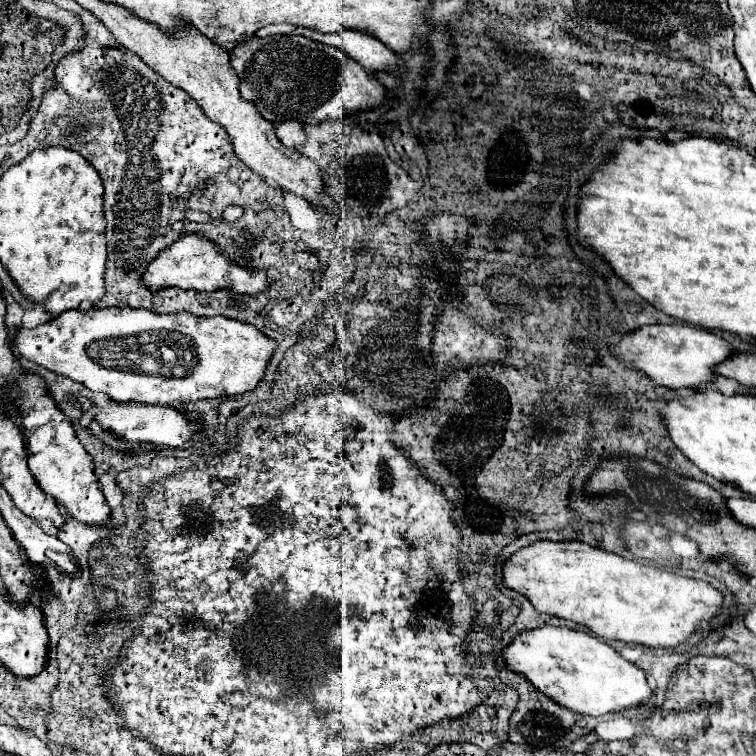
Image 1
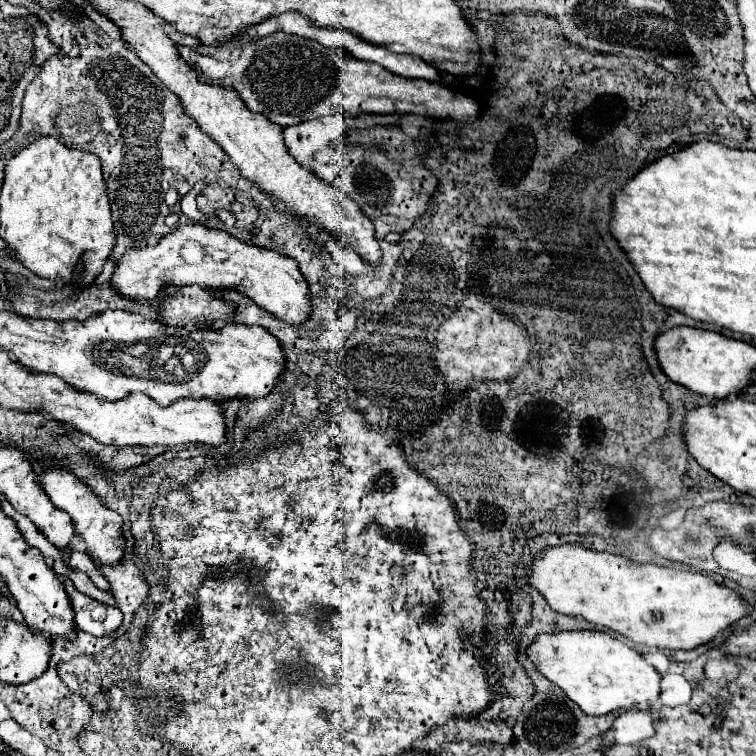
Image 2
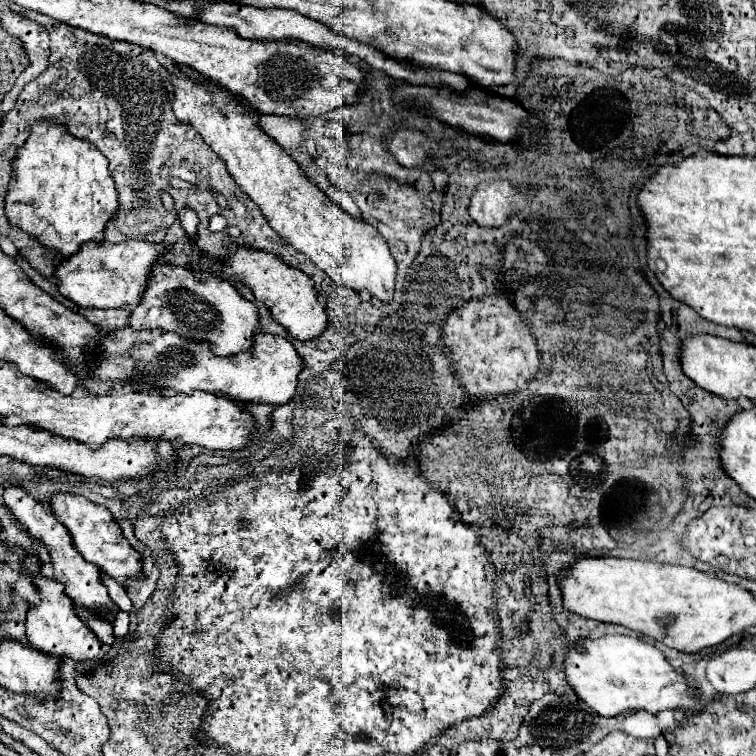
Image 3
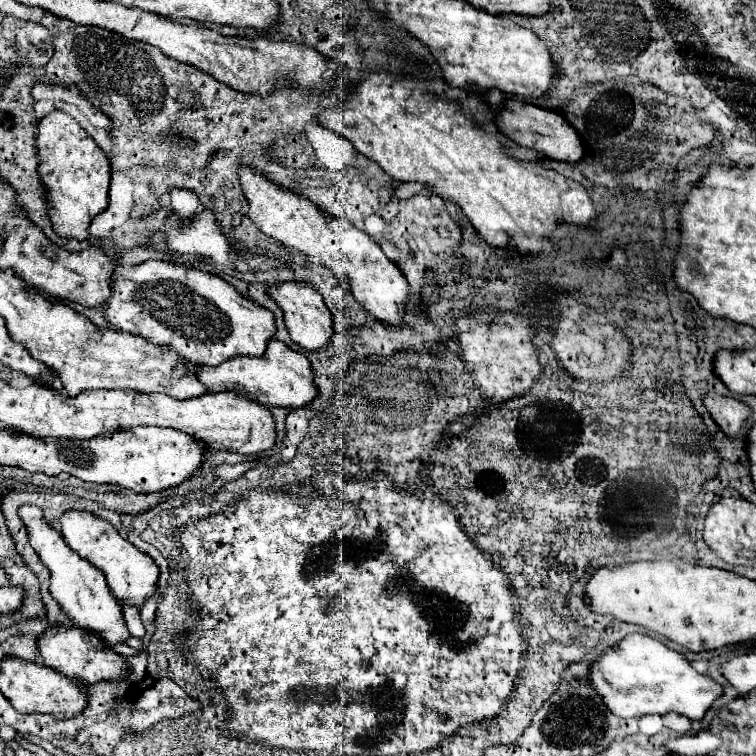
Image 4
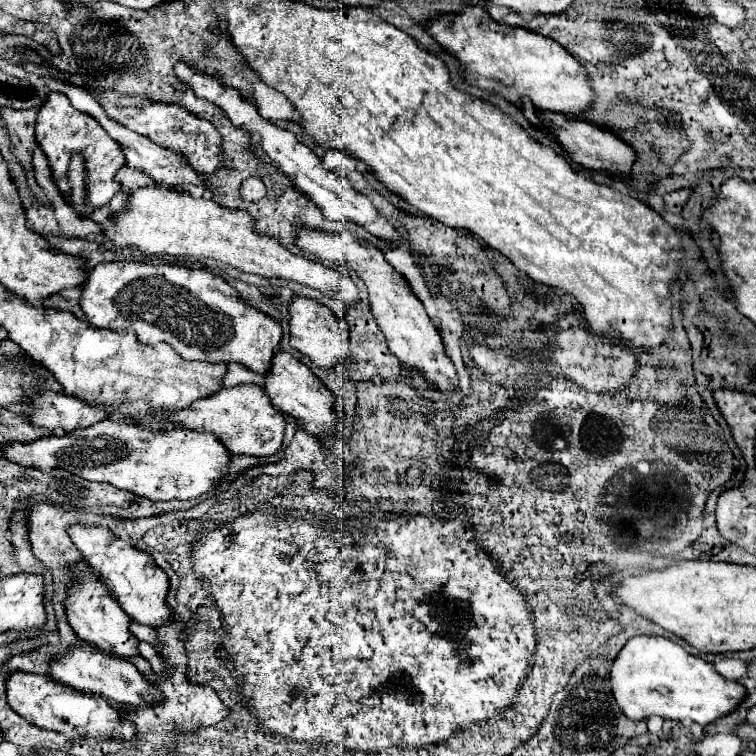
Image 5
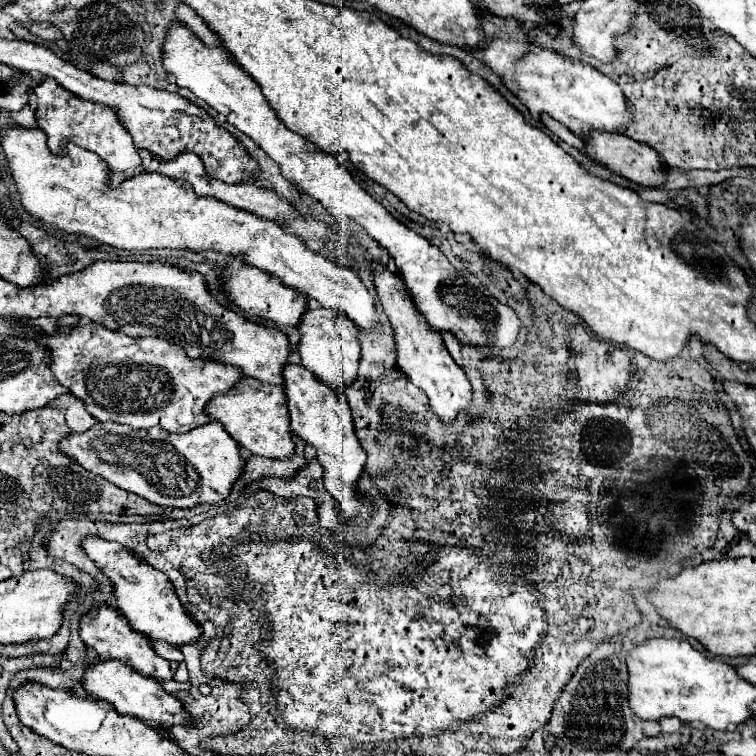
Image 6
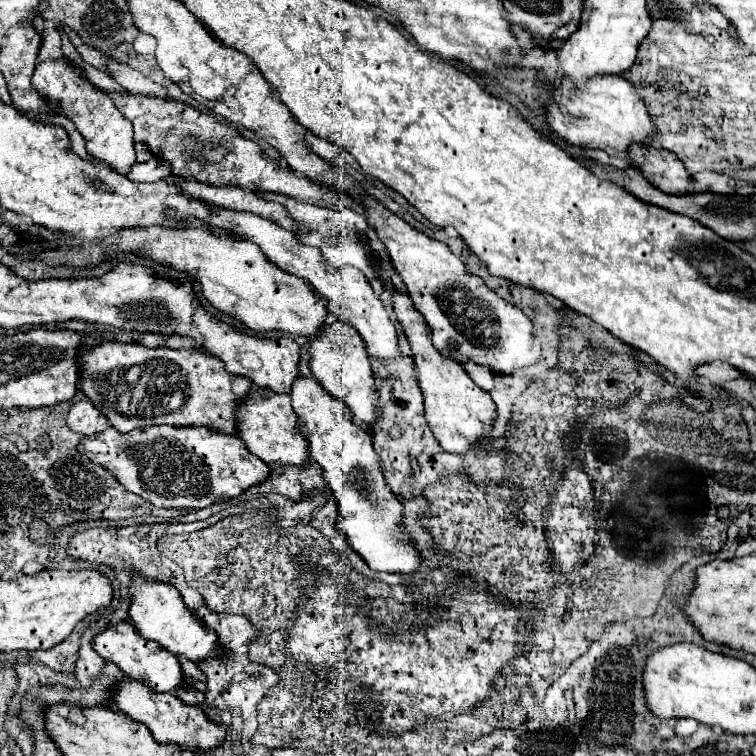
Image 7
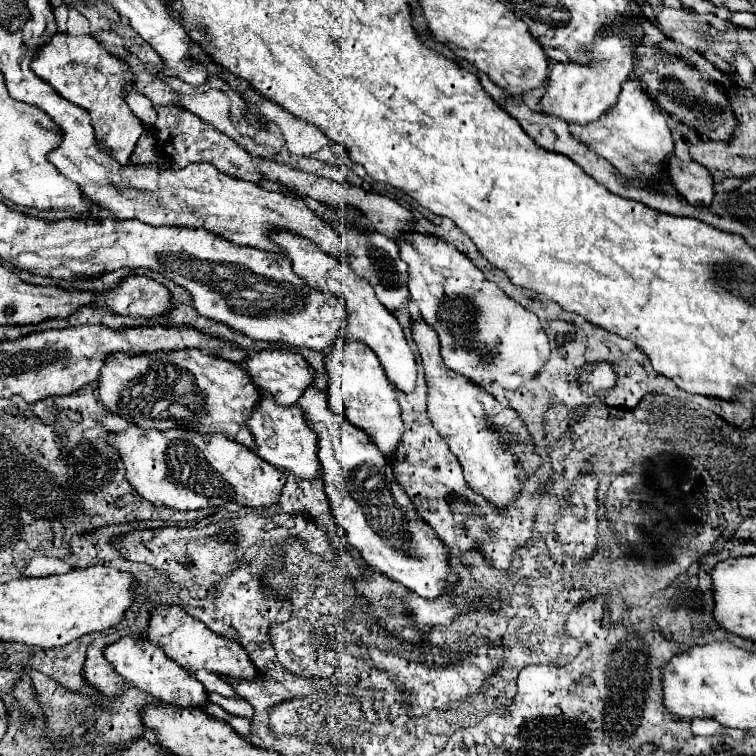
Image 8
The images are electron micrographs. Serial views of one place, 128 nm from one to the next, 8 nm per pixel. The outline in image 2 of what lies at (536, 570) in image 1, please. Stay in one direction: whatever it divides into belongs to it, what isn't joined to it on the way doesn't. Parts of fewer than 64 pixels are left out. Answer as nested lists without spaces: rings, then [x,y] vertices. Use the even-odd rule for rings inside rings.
[[[562,544],[562,546],[544,548],[532,558],[526,578],[528,584],[546,598],[552,610],[568,616],[582,616],[592,624],[610,628],[616,634],[636,644],[646,644],[650,648],[692,650],[700,644],[710,642],[720,630],[728,628],[732,622],[746,616],[746,612],[752,612],[752,608],[734,590],[716,584],[708,576],[674,570],[658,564],[638,564],[610,552],[588,550],[580,544]]]

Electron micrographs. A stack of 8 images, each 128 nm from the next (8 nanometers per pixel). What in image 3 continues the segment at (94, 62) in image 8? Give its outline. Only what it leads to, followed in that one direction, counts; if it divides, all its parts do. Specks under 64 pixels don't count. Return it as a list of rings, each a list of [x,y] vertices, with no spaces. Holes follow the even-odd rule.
[[[42,122],[32,128],[24,146],[16,150],[16,156],[12,160],[12,182],[4,202],[6,218],[12,226],[18,226],[28,236],[38,240],[42,246],[56,250],[60,260],[66,260],[68,256],[78,252],[80,244],[88,240],[104,240],[106,224],[116,218],[118,192],[114,188],[114,180],[108,174],[108,160],[104,158],[104,154],[98,152],[96,146],[92,146],[86,140],[72,138],[70,134],[66,134],[62,126]]]

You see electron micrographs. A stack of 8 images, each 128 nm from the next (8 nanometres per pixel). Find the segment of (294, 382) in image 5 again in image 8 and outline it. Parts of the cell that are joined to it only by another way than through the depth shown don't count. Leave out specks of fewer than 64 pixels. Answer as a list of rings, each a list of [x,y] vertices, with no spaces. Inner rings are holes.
[[[308,386],[298,400],[298,406],[304,410],[304,416],[310,428],[318,436],[318,460],[322,466],[322,480],[326,486],[326,494],[334,508],[336,522],[346,530],[350,546],[362,554],[362,558],[370,568],[378,570],[390,580],[404,584],[408,590],[416,592],[418,596],[426,600],[434,600],[436,596],[440,596],[444,592],[444,586],[456,580],[456,574],[450,570],[450,564],[448,564],[448,548],[438,540],[432,528],[428,528],[428,524],[420,520],[420,516],[416,514],[416,508],[412,506],[412,500],[408,500],[406,492],[396,482],[392,466],[388,464],[384,454],[376,448],[376,444],[370,442],[368,434],[362,428],[348,424],[344,416],[328,408],[326,392],[314,386]]]

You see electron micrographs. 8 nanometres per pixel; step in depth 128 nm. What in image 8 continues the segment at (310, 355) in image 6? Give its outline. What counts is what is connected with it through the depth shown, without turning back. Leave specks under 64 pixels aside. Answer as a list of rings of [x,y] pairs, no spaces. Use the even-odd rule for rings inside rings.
[[[348,334],[336,340],[332,350],[324,356],[324,368],[328,372],[328,404],[336,414],[344,413],[348,420],[362,428],[380,452],[390,460],[396,452],[404,424],[400,418],[400,406],[394,396],[394,386],[386,378],[376,354],[360,340],[352,340]]]

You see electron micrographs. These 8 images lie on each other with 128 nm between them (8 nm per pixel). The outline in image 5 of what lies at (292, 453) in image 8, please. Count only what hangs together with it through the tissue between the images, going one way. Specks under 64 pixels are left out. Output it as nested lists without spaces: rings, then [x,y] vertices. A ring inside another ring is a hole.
[[[240,384],[234,388],[222,388],[220,392],[192,402],[184,410],[166,412],[166,416],[184,428],[212,432],[226,446],[230,454],[246,456],[272,456],[280,450],[284,438],[284,418],[280,410],[270,404],[266,392],[256,384]]]

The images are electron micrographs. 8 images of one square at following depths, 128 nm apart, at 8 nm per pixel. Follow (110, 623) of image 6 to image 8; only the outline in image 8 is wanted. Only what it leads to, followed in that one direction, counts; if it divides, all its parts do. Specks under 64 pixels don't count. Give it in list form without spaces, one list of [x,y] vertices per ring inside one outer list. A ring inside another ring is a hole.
[[[140,634],[122,636],[118,642],[110,644],[104,650],[104,658],[110,660],[110,664],[116,668],[116,672],[126,682],[130,682],[136,688],[152,694],[154,698],[158,698],[164,704],[174,704],[180,708],[190,708],[190,706],[204,708],[204,704],[208,702],[206,688],[192,674],[184,672],[184,668],[180,668],[174,660],[164,656],[162,648],[150,644],[146,636],[140,636]]]

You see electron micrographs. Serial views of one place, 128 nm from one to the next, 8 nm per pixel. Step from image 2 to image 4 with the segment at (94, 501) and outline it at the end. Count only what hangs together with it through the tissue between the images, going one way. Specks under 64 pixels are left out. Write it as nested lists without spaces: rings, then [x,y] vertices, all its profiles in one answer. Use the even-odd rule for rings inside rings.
[[[68,510],[60,516],[60,526],[68,546],[104,572],[106,582],[116,598],[124,598],[126,604],[140,608],[144,600],[156,590],[156,580],[160,572],[154,560],[148,554],[140,552],[136,546],[128,544],[128,540],[124,540],[110,522],[86,510]]]

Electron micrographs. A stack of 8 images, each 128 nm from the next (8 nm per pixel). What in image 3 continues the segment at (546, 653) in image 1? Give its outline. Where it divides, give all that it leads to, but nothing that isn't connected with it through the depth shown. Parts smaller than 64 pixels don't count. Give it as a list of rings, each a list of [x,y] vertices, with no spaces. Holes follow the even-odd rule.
[[[606,634],[602,638],[590,640],[582,638],[576,648],[568,648],[564,658],[564,676],[596,714],[612,718],[636,710],[646,710],[658,714],[662,710],[694,710],[698,706],[698,696],[694,686],[688,684],[686,676],[678,674],[664,654],[652,644],[642,642],[632,636]]]

